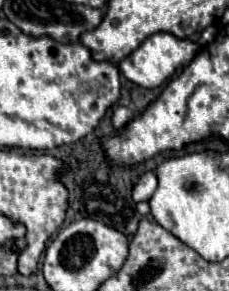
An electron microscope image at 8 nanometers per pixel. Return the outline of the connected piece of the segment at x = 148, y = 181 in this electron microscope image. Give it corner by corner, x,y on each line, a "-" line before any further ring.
153,172
143,174
143,176
137,180
137,184
133,186
133,190
131,190
133,202
149,200
149,198
151,198
151,194
155,192
155,188
157,188
157,178
155,178
155,174
153,174

